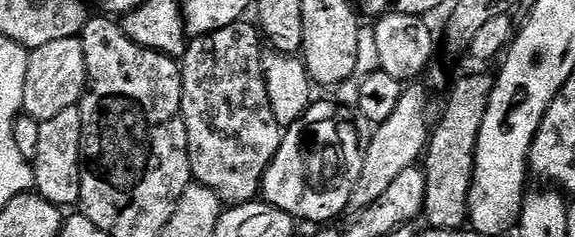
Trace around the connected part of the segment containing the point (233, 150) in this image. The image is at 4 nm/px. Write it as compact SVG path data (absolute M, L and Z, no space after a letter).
M250 37L221 38L222 46L218 57L210 43L194 39L186 46L186 56L181 58L182 71L182 118L188 131L188 151L190 152L190 176L199 185L206 185L222 200L223 206L246 205L262 192L262 180L280 151L283 126L276 123L272 115L272 103L268 103L266 80L261 68L254 67L251 73L241 77L238 68L246 69L254 61L254 41Z

